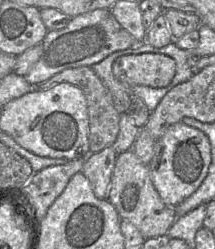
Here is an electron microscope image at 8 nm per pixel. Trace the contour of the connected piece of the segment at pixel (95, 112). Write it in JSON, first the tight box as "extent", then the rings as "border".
{"extent":[33,66,120,153],"border":[[[82,66],[77,68],[65,69],[47,81],[33,86],[37,90],[47,90],[59,83],[70,83],[79,87],[87,101],[87,109],[89,116],[89,151],[97,153],[108,146],[112,146],[119,133],[120,113],[116,110],[112,95],[108,88],[103,84],[101,79],[93,71],[92,67]]]}

